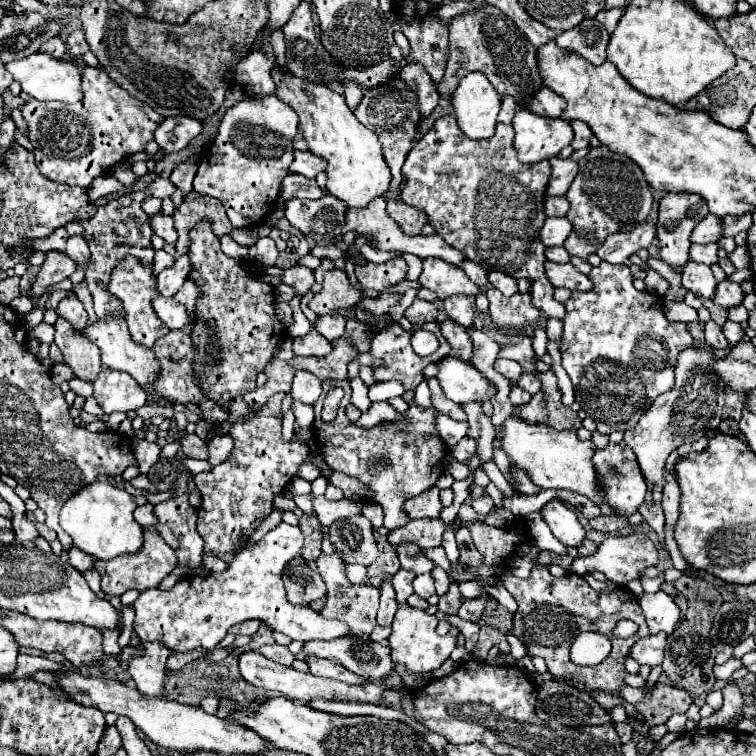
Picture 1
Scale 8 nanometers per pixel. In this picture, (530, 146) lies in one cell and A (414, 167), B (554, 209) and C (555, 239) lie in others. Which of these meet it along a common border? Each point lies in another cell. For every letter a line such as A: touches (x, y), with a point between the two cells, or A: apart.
A: touches (516, 151)
B: apart
C: apart

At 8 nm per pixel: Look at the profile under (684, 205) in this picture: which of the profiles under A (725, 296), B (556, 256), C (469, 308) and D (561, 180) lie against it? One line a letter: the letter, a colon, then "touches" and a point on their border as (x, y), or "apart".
A: apart
B: apart
C: apart
D: apart

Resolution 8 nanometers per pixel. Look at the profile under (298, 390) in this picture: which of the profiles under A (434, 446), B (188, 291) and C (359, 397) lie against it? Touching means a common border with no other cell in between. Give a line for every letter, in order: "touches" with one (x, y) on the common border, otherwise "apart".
A: touches (319, 395)
B: apart
C: apart

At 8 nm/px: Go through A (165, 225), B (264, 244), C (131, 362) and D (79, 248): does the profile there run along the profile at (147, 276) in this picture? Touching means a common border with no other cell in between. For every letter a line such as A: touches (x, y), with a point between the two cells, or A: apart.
A: apart
B: apart
C: touches (129, 332)
D: apart

